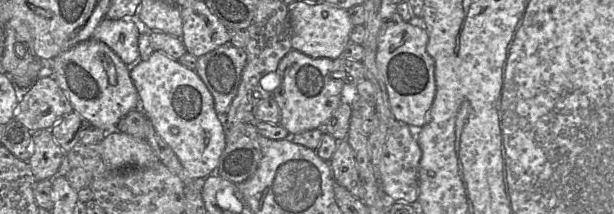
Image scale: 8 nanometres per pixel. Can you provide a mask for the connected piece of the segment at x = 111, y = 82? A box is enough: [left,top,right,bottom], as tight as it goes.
[44,38,140,132]

